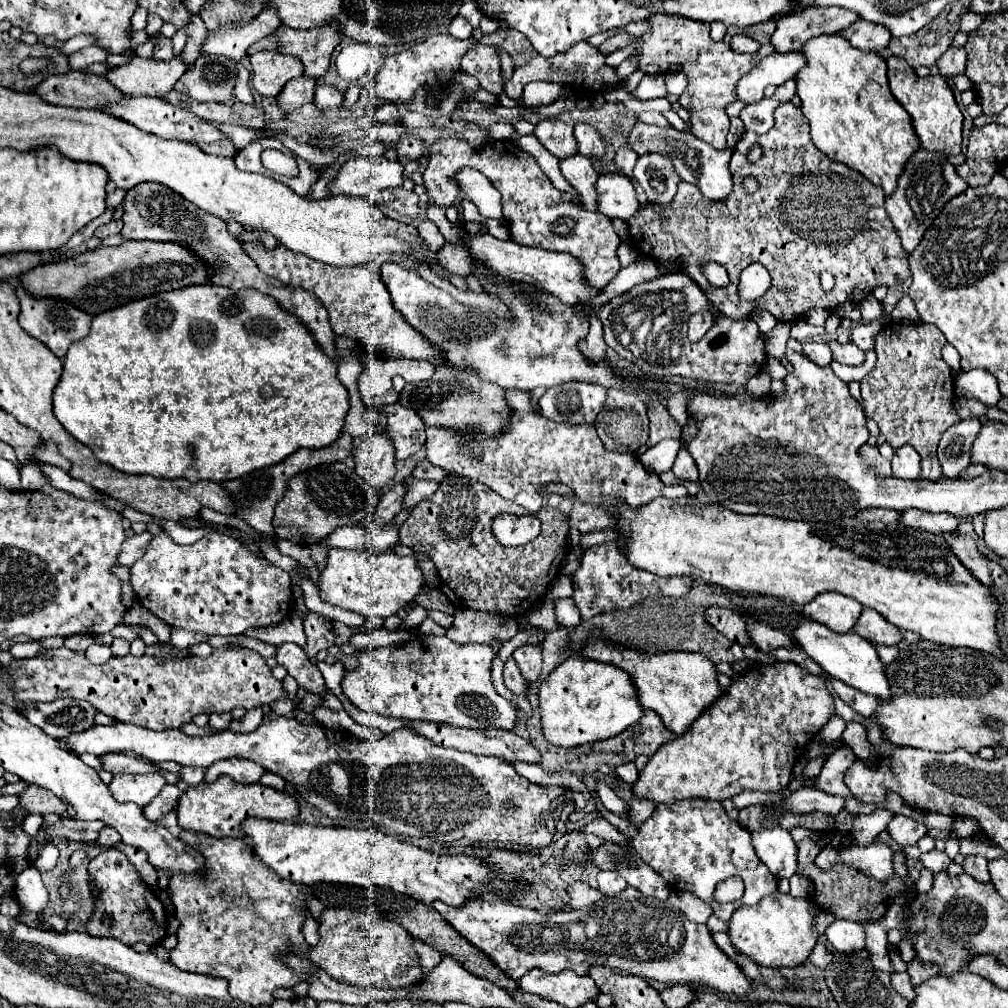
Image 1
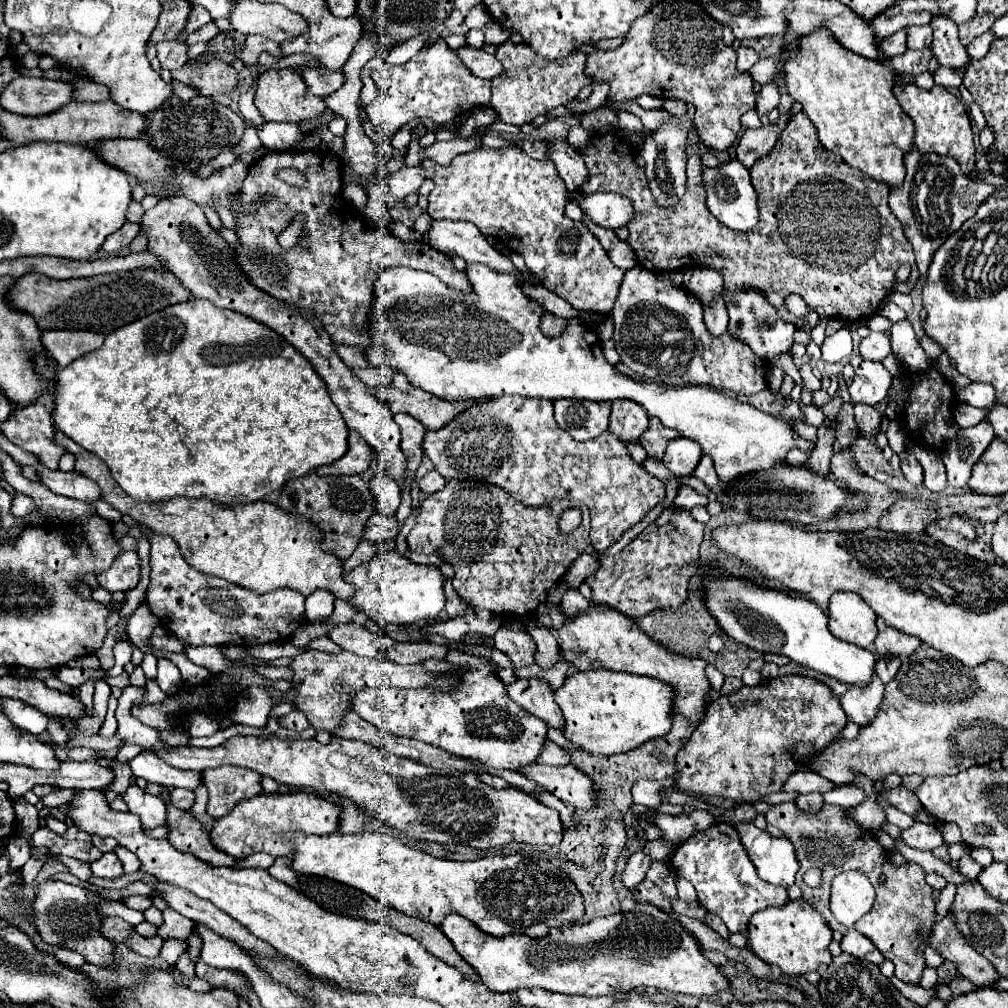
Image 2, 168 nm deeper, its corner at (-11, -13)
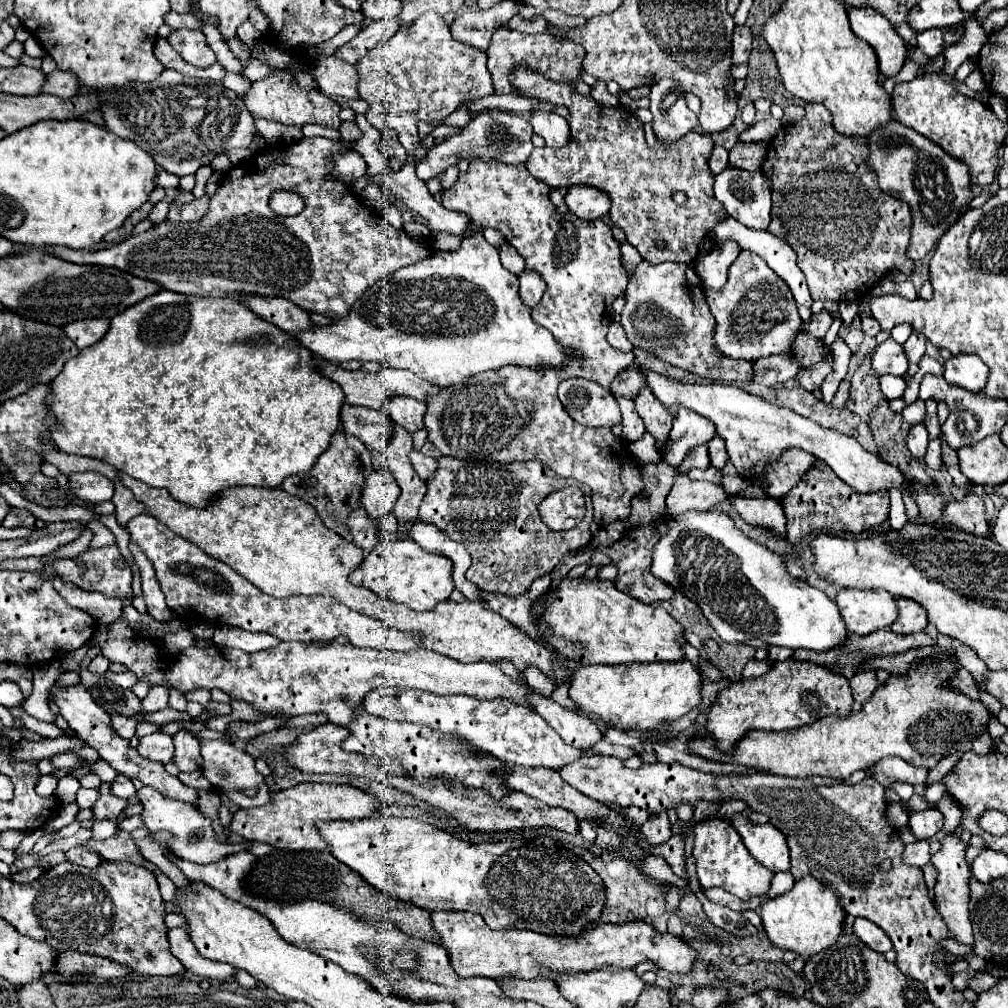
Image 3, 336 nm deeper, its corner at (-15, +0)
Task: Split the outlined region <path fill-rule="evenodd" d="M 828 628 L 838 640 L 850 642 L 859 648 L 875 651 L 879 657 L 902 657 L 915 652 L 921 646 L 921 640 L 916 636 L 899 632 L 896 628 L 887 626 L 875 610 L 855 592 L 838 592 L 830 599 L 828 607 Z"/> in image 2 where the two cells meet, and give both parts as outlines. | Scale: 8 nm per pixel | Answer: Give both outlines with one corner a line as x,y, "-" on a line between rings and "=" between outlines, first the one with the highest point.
838,592
830,599
828,628
838,640
873,650
878,633
875,610
855,592
=
881,617
876,620
876,626
878,633
874,641
873,651
879,657
908,656
921,646
922,642
919,638
887,626

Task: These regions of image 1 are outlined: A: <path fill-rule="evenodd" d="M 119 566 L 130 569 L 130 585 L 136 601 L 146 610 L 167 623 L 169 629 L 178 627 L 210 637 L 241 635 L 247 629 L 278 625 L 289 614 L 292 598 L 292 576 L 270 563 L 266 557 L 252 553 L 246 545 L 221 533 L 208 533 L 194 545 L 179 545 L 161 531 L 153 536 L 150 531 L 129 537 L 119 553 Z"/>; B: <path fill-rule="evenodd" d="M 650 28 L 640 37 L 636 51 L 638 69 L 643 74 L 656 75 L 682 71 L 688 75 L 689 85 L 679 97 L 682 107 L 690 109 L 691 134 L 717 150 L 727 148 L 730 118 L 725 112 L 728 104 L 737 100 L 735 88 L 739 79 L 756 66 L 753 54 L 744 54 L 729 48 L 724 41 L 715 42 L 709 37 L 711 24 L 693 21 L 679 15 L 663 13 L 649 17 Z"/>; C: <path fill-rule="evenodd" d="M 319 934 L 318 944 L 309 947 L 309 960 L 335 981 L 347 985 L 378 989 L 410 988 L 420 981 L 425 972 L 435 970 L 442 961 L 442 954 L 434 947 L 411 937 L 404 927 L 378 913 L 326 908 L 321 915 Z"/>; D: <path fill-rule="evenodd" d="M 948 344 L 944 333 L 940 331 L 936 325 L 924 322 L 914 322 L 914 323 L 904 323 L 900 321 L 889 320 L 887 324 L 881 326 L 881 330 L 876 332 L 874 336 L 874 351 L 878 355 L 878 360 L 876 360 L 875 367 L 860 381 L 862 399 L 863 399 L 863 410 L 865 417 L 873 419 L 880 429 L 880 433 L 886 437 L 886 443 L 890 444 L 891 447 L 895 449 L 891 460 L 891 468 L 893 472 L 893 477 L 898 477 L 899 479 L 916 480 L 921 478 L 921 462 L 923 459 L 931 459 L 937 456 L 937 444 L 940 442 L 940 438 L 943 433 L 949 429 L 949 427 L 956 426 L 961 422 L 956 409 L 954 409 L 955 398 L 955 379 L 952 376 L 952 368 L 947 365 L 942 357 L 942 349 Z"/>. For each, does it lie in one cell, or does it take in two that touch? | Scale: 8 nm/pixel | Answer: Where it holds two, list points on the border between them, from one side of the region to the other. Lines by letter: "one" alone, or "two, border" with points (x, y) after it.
A: two, border (153, 536), (143, 555), (129, 567)
B: one
C: two, border (411, 937), (411, 947), (417, 954), (419, 966), (425, 971)
D: two, border (895, 450), (900, 445), (907, 443), (922, 459)

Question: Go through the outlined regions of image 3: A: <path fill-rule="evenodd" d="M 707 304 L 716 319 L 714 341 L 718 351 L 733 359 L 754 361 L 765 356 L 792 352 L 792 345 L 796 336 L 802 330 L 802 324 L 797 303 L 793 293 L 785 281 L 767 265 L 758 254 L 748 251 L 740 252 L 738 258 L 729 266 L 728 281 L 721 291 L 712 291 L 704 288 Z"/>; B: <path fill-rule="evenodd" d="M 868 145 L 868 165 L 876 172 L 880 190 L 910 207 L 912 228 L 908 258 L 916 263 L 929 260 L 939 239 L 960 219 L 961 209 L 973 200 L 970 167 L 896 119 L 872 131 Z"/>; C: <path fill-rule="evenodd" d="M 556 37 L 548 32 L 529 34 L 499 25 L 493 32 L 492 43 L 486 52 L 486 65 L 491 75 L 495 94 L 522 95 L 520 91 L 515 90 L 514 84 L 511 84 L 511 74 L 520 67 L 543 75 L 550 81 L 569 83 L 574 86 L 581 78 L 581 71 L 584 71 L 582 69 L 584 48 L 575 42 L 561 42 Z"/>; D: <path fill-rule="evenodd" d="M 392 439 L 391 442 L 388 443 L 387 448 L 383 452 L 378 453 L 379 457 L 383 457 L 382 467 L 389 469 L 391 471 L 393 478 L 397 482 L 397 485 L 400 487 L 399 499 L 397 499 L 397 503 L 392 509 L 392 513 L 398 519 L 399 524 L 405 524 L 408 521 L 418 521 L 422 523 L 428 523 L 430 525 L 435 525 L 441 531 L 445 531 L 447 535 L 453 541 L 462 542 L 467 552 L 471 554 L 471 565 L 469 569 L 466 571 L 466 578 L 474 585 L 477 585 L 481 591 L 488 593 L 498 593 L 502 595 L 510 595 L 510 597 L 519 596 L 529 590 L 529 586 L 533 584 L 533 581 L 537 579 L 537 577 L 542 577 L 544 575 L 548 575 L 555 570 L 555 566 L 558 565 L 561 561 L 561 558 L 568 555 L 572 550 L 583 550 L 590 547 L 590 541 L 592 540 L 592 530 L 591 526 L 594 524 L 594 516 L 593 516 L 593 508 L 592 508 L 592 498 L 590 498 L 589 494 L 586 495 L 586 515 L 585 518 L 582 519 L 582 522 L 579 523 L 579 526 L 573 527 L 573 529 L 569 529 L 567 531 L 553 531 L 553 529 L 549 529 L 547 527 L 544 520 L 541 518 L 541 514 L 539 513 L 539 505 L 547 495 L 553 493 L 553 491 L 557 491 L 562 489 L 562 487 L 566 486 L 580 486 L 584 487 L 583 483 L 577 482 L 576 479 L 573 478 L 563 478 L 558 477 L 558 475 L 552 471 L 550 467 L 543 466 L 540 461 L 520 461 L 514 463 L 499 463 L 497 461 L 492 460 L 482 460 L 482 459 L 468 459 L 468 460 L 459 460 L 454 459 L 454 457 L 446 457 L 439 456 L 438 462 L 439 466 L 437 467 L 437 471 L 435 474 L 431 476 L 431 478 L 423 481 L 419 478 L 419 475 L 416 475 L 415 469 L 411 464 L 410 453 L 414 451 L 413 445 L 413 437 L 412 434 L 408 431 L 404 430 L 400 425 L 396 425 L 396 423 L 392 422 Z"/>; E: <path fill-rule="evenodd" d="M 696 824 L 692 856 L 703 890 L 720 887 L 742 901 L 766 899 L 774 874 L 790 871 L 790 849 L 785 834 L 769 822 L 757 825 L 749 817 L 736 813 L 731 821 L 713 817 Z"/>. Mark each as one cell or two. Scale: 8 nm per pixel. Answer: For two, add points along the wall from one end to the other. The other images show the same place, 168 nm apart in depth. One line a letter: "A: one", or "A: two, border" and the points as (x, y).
A: one
B: one
C: one
D: two, border (426, 481), (425, 493), (417, 509), (417, 520)
E: two, border (730, 821), (730, 824), (748, 852), (774, 873)

